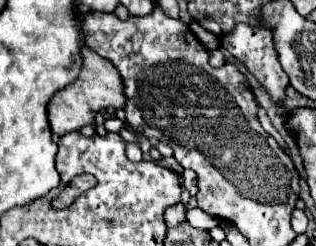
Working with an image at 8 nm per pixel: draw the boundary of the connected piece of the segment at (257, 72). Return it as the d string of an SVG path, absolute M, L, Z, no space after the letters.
M236 24L232 32L222 36L222 48L226 48L238 62L242 62L248 72L262 84L262 88L270 94L270 100L274 104L284 104L286 100L286 72L282 72L282 66L278 64L278 56L274 52L274 42L270 36L270 30L264 26L248 26L248 24Z

